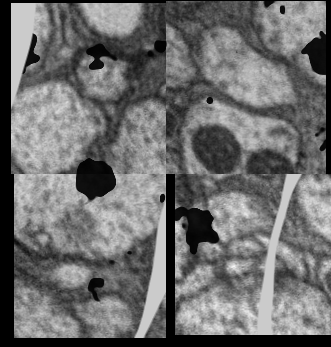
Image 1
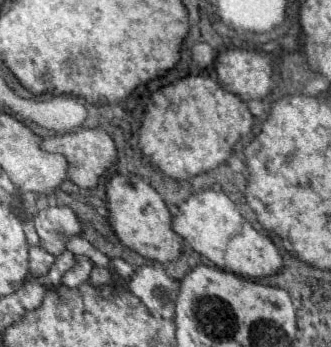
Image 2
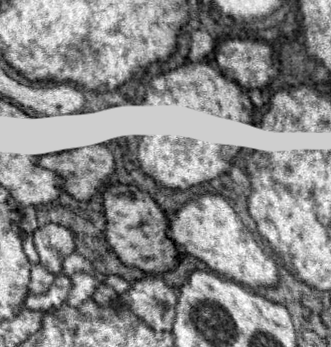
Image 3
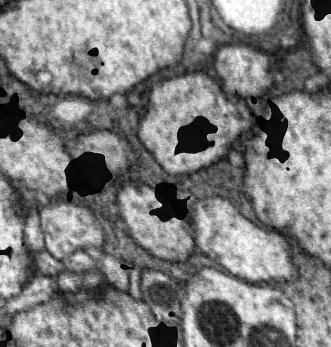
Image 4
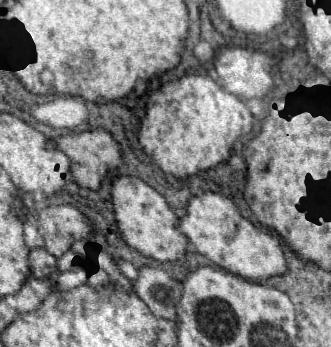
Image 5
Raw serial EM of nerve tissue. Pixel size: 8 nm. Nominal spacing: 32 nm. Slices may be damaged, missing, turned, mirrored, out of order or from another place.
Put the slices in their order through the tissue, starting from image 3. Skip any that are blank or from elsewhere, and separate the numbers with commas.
3, 2, 5, 1, 4

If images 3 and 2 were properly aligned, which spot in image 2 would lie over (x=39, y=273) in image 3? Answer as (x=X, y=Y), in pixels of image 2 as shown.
(x=38, y=253)

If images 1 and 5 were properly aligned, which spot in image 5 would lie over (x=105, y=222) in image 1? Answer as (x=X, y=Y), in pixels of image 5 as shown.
(x=111, y=61)

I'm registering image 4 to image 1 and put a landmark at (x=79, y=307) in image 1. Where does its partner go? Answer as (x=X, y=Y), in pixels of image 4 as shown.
(x=70, y=143)

